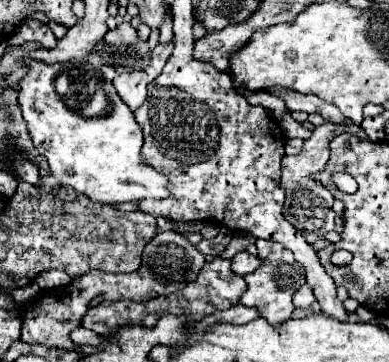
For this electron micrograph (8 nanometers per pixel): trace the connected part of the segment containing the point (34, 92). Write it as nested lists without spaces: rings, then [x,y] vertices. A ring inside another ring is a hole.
[[[24,57],[22,63],[28,67],[28,73],[18,81],[18,105],[22,109],[24,121],[28,125],[30,139],[34,147],[38,149],[40,155],[46,157],[50,165],[50,173],[64,185],[74,187],[78,193],[88,195],[92,201],[98,203],[124,203],[124,201],[140,201],[146,197],[152,199],[164,199],[168,197],[168,187],[166,187],[166,177],[162,173],[154,171],[150,165],[142,161],[142,129],[138,127],[134,113],[126,109],[122,99],[116,95],[114,87],[110,81],[104,81],[98,69],[92,65],[82,67],[82,61],[68,61],[68,63],[54,63],[46,65],[42,61],[34,61],[30,57]],[[92,93],[104,93],[106,103],[104,109],[98,115],[86,115],[86,107],[90,103]]]

